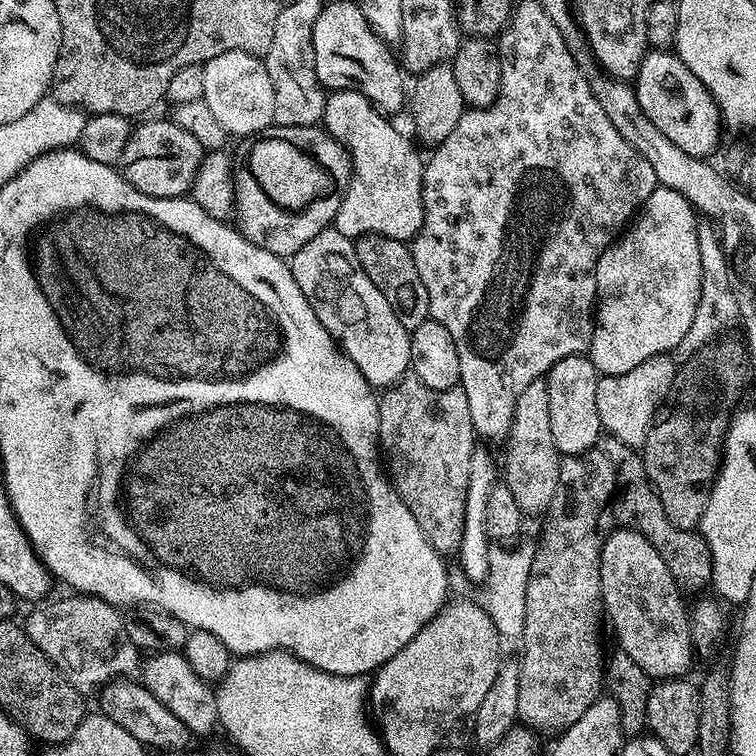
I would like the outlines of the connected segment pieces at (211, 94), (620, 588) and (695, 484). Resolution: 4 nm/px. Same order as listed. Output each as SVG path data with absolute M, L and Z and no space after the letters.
M230 50L226 54L218 54L218 58L210 58L202 67L203 99L229 137L252 138L267 133L273 127L274 82L270 82L270 74L261 57L251 56L242 50Z
M617 528L606 538L600 555L600 599L606 620L612 623L616 631L619 651L630 654L642 670L652 677L653 681L678 680L687 677L694 661L692 647L692 622L690 608L682 595L682 589L670 574L666 562L662 562L662 554L650 546L650 542L642 534L632 528Z
M717 339L693 355L685 368L683 365L674 399L653 424L642 449L646 474L660 495L666 518L679 528L692 530L700 523L712 493L712 483L720 471L724 435L737 407L736 399L743 394L748 380L750 359L745 345L728 339Z

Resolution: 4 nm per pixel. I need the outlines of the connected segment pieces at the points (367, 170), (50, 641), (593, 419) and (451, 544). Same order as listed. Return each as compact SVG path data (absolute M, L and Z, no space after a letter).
M342 88L324 101L322 127L345 148L351 160L351 176L334 221L337 230L349 238L385 236L411 242L422 230L425 161L416 153L417 145L388 120L361 92Z
M67 595L53 604L44 602L33 607L36 609L22 624L30 642L34 642L82 694L95 693L113 680L135 677L142 668L142 653L130 642L125 617L120 617L121 609L96 596Z
M581 354L554 362L546 377L550 390L550 434L554 434L554 446L566 456L581 456L602 439L598 418L598 382L601 373L596 371L591 359Z
M411 374L387 389L379 397L380 438L379 445L386 457L386 468L396 493L406 502L414 522L422 526L422 534L430 546L438 553L459 553L462 542L462 526L466 514L466 490L470 486L470 458L478 446L478 437L472 431L470 422L470 402L466 402L463 388L450 390L430 390L417 377Z

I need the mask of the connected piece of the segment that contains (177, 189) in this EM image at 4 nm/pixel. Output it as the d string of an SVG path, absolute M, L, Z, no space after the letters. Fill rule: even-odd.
M170 118L148 120L131 129L129 140L118 161L118 171L134 190L142 190L150 198L174 198L184 196L191 189L196 171L206 155L206 149L194 138L186 134Z

